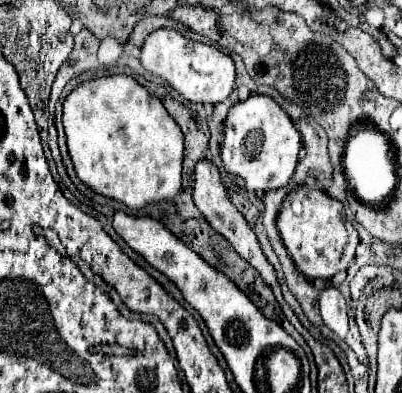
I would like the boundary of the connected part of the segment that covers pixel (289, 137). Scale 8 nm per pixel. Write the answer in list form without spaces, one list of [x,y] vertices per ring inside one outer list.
[[[249,96],[229,110],[221,146],[221,158],[229,178],[245,192],[265,194],[287,186],[291,180],[301,150],[301,134],[273,98]]]

